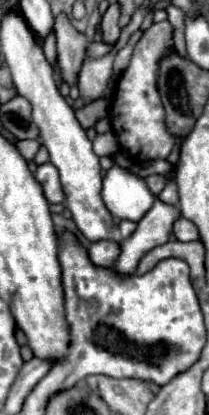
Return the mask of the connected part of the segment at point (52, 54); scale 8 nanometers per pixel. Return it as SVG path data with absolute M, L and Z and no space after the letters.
M54 31L42 41L42 48L46 53L46 57L48 57L48 61L54 65L54 61L56 61L56 37L54 37Z

